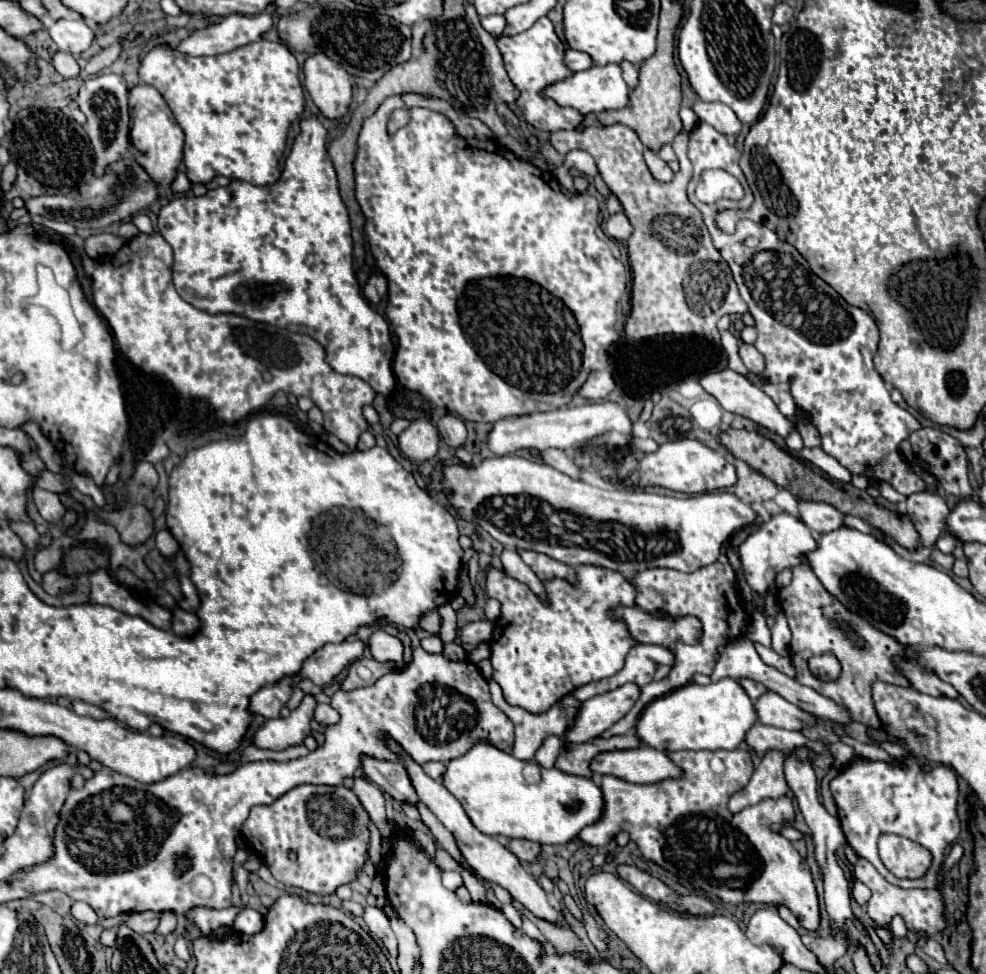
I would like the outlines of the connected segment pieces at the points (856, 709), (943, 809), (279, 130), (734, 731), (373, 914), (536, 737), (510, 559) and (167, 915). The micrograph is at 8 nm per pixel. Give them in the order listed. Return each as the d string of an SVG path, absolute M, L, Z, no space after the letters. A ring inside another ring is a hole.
M802 562L800 566L792 568L792 574L792 584L780 588L780 604L791 631L790 656L796 656L796 678L800 682L808 680L808 686L814 688L818 694L844 706L850 712L852 720L878 728L880 720L872 704L870 686L876 680L910 686L908 680L904 680L904 676L900 676L900 672L892 668L892 656L904 656L904 648L900 648L900 644L896 644L896 640L892 640L890 636L876 632L876 628L872 628L870 624L864 624L864 620L860 620L856 614L850 614L842 604L836 604L836 600L832 600L832 596L824 592L824 586L820 584L820 580L816 580L808 564ZM844 624L848 624L852 632L858 632L862 646L854 646L854 638L844 630ZM824 652L832 652L842 664L842 672L834 682L818 680L808 668L808 658Z
M906 756L906 758L896 758L896 760L898 762L894 762L894 764L888 764L882 760L866 760L866 758L854 758L848 762L848 766L842 770L842 774L838 774L830 782L830 790L832 790L832 796L838 806L838 820L844 830L844 836L846 836L848 844L854 848L854 852L860 858L866 858L890 884L900 886L900 888L936 888L938 872L940 872L940 866L944 860L944 850L960 834L960 822L958 822L958 814L956 814L956 800L958 800L956 774L952 768L942 766L942 764L934 766L930 772L924 772L922 770L924 762L916 756ZM880 834L900 834L900 836L906 836L906 838L922 844L924 848L928 848L934 856L934 862L932 862L928 874L924 878L920 878L918 882L904 882L904 880L892 876L892 872L888 872L886 866L882 866L880 856L878 856Z
M258 40L256 44L248 44L244 48L238 48L236 52L226 52L226 54L214 54L214 56L188 56L184 52L180 52L178 48L174 46L168 46L168 44L158 44L154 46L144 58L142 58L142 64L140 64L140 78L146 82L146 84L152 84L154 88L158 88L158 92L164 96L164 100L168 102L172 114L176 116L180 128L184 130L184 164L186 164L186 176L192 184L200 182L200 184L206 184L208 180L212 180L214 176L226 176L230 180L244 180L244 182L250 182L250 184L256 184L256 186L266 186L266 184L272 184L280 178L280 170L278 170L278 162L284 154L284 146L286 146L286 136L288 136L288 130L292 126L294 120L298 120L304 112L304 90L302 90L302 84L298 80L298 62L292 54L292 50L288 48L288 44L284 44L282 40Z
M722 678L718 682L710 682L708 686L690 682L650 702L636 722L636 736L642 744L660 752L734 750L754 722L754 704L740 688L738 680Z
M366 906L362 918L364 918L364 922L368 924L370 934L372 934L374 938L380 938L382 944L388 948L390 956L396 958L396 936L394 936L394 932L392 932L392 928L390 928L390 922L388 922L386 914L384 914L378 906Z
M488 680L488 686L490 686L490 692L492 692L492 702L512 720L514 724L514 730L516 730L516 740L514 740L514 756L520 758L520 760L532 760L536 750L542 746L542 742L548 738L548 736L564 736L568 724L572 722L572 716L576 712L576 708L580 706L580 702L576 702L572 696L564 696L562 702L554 704L550 710L542 712L542 714L532 714L528 710L522 710L522 708L516 708L516 706L510 706L504 698L502 698L502 688L498 686L496 680Z
M504 550L502 552L502 566L504 566L504 572L520 582L524 582L534 594L538 600L542 602L548 602L548 596L546 596L546 588L544 588L544 582L522 562L522 558L518 556L516 550Z
M164 912L164 914L160 916L160 924L158 924L158 928L156 928L156 934L166 936L166 934L174 932L174 928L176 928L176 914L174 914L174 912Z

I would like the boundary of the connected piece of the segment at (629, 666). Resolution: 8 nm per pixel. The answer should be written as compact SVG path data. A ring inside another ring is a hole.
M636 644L628 656L626 656L626 664L624 668L610 676L610 678L604 678L600 682L590 682L590 684L584 684L580 688L576 688L572 692L572 696L580 702L596 696L596 694L604 694L604 692L610 692L614 688L620 688L628 682L636 684L636 686L646 686L654 680L654 672L656 672L656 664L668 664L672 666L674 662L674 656L672 652L666 648L666 646L656 646L656 644Z

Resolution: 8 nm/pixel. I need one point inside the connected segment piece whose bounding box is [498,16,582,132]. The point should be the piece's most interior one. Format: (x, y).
(533, 59)

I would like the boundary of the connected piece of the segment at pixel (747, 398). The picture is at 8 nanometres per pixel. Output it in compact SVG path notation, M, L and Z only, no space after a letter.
M726 368L726 370L722 370L722 372L708 372L708 374L704 374L698 382L700 382L700 386L702 386L708 394L712 394L712 396L720 402L720 406L722 406L724 410L728 410L728 412L746 416L746 418L750 418L752 422L756 422L756 424L760 424L760 426L764 426L764 428L768 428L768 430L780 434L780 436L786 436L786 434L794 428L794 424L792 424L790 420L786 420L786 418L778 412L778 408L776 408L776 404L772 402L770 396L766 396L760 388L756 388L752 382L748 382L742 374L738 374L738 372L734 372L734 370L728 370L728 368Z

